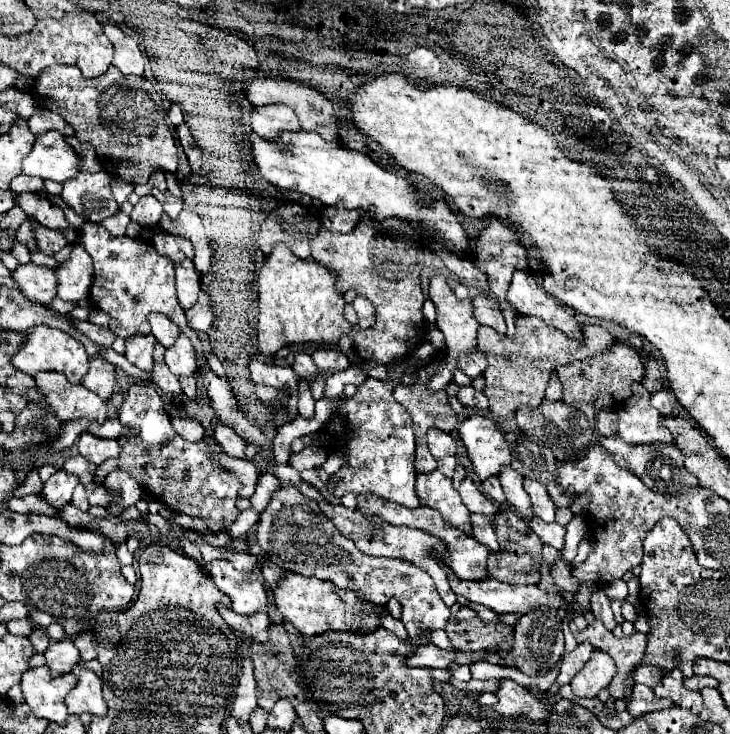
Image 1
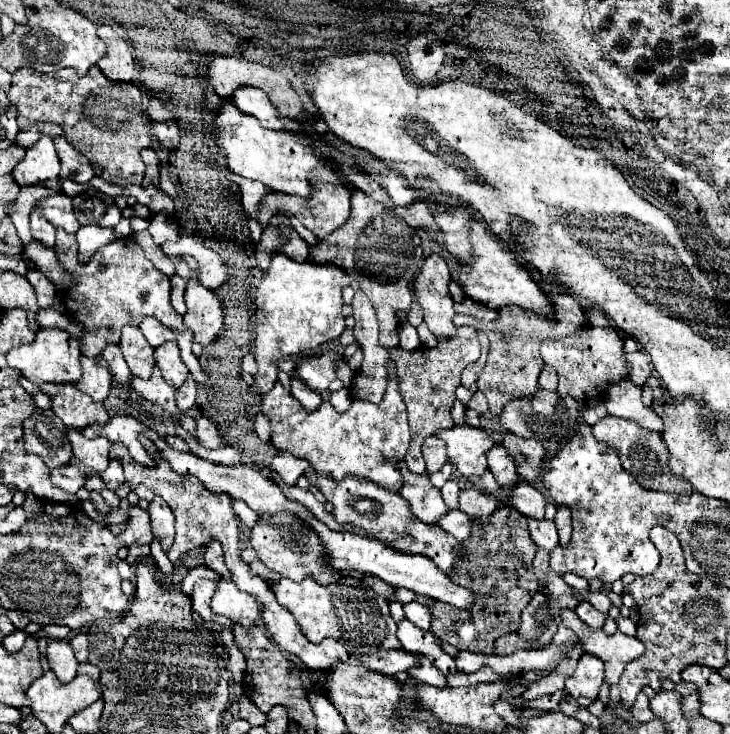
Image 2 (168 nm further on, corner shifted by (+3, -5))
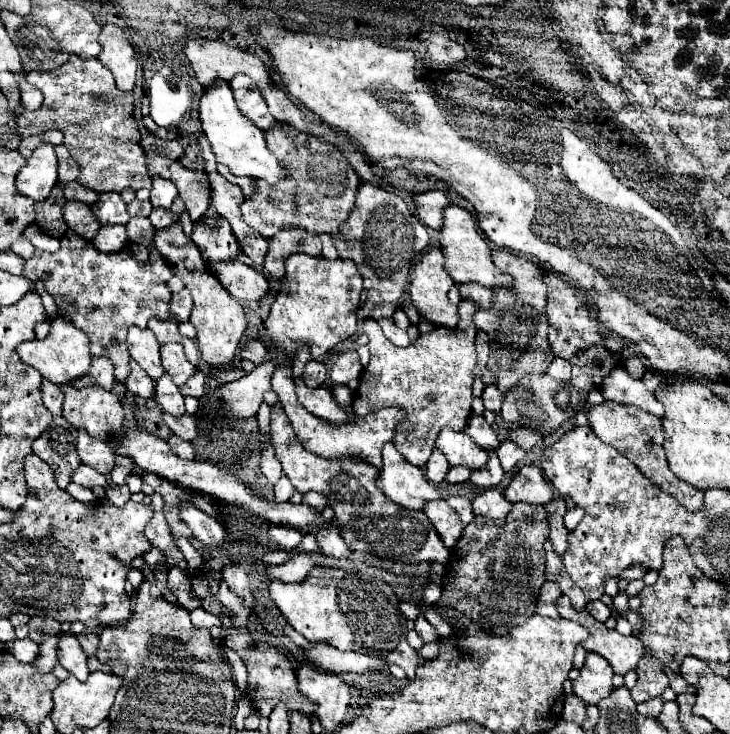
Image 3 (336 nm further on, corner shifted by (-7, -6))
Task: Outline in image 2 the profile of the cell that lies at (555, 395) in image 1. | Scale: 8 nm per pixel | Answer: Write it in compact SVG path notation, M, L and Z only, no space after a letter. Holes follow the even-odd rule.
M544 366L542 374L540 374L540 380L538 380L538 386L546 392L556 392L556 386L558 386L558 376L556 376L556 370L550 368L550 366Z

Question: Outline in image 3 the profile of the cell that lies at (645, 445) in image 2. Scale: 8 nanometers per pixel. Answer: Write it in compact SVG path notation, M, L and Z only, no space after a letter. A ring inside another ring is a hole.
M604 401L588 409L588 425L604 443L612 445L618 453L628 457L642 471L642 475L650 479L650 483L658 485L664 493L672 495L682 507L690 511L698 511L704 507L704 491L688 485L686 481L680 481L670 471L666 453L662 447L664 431L658 417L654 417L652 413L646 413L644 409L634 409L634 405L618 405L616 401Z

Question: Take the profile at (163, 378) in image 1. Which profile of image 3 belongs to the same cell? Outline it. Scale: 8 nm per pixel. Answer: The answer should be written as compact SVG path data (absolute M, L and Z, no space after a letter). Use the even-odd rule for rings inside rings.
M162 375L156 381L156 403L160 405L160 409L172 417L182 417L186 413L184 409L184 397L180 393L180 389L174 385L170 375Z

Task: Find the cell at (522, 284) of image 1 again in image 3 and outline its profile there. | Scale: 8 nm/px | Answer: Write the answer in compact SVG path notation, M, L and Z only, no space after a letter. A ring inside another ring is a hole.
M452 203L444 207L444 223L442 223L442 231L438 235L438 243L446 257L446 271L452 275L454 283L460 285L460 283L476 281L488 289L494 289L498 285L512 285L512 277L500 273L500 269L492 263L490 249L488 249L484 235L482 235L482 231L478 233L476 221L464 207L452 205Z

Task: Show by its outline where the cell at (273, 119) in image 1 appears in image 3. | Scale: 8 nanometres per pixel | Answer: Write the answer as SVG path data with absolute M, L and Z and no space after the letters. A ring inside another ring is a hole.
M246 75L234 77L230 81L230 89L232 89L234 97L236 97L240 113L248 121L258 125L258 129L262 129L262 131L272 127L274 117L270 115L264 97L260 97L260 91L258 91L258 87L254 85L254 81L250 77L246 77Z

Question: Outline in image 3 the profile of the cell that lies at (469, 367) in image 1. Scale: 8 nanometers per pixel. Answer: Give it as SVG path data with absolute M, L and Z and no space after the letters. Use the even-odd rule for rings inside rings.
M471 299L462 300L458 304L460 323L454 329L446 331L444 327L436 327L434 331L420 335L408 347L396 347L392 341L388 341L378 321L374 319L366 319L362 325L362 331L370 337L368 347L372 357L360 377L360 385L354 395L354 415L364 417L366 413L378 411L382 407L402 409L406 420L398 424L392 443L402 453L402 457L416 467L426 465L442 427L462 431L470 419L472 381L478 373L474 351L478 329L472 319L478 309L474 308L476 305ZM460 331L474 339L464 337Z

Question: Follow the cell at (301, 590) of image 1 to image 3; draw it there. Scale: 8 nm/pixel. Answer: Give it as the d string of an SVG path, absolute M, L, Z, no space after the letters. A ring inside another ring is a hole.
M314 567L302 583L270 583L270 597L282 617L308 641L328 643L342 651L356 651L378 657L386 663L396 663L412 681L414 671L424 661L406 643L406 617L400 611L400 601L392 587L364 573L352 573L332 567Z

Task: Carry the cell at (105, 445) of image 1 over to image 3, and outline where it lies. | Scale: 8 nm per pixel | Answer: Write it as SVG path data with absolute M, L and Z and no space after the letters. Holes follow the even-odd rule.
M80 429L76 451L82 459L82 463L90 465L102 475L110 475L110 469L114 467L114 451L108 447L108 443L98 441L86 433L86 429Z

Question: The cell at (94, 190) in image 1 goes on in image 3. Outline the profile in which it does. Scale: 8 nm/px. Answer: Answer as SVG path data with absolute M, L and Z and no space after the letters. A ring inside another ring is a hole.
M102 193L100 201L92 205L94 215L98 217L100 225L126 225L130 215L126 211L126 203L118 193Z

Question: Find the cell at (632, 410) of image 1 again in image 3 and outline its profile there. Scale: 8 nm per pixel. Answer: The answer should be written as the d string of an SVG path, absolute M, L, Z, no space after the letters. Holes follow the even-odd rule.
M616 365L602 381L600 393L604 395L604 399L618 401L624 405L636 405L656 417L664 415L664 405L654 397L654 393L650 393L642 381L632 379L622 365Z

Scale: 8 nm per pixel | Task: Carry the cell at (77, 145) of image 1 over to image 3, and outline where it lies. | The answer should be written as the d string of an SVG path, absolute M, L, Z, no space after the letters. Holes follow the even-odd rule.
M58 145L56 149L56 157L58 157L58 181L60 183L70 183L76 181L80 175L80 167L78 163L70 157L68 149L64 145Z

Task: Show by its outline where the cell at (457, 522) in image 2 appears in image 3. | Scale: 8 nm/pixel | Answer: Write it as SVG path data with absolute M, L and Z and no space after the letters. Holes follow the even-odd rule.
M426 501L426 509L424 509L426 517L432 521L434 529L438 529L438 535L442 537L442 543L452 549L460 535L462 535L462 527L460 527L460 519L458 513L444 501Z

